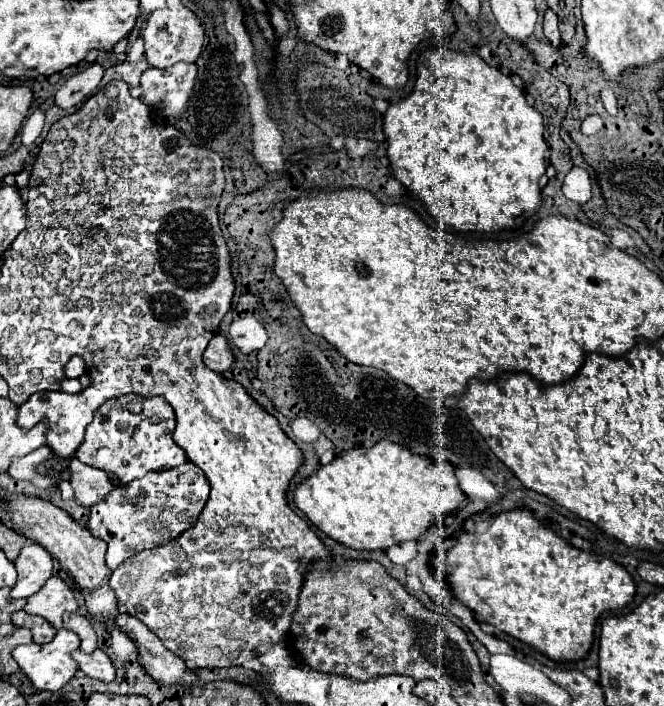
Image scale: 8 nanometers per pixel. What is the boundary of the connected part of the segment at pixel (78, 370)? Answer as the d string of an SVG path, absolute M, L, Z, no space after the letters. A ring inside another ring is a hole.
M73 356L65 366L65 376L67 378L79 378L83 372L85 372L85 362L79 356Z

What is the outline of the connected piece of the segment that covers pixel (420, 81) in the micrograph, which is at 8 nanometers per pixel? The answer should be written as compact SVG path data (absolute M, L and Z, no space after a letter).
M429 48L419 56L417 62L417 82L413 92L395 102L389 104L385 116L383 116L383 130L387 136L387 156L391 160L391 170L393 176L411 192L415 192L423 204L425 204L429 214L440 220L448 228L454 232L499 232L503 228L513 228L511 224L515 224L521 216L527 218L531 216L539 204L541 204L541 186L539 186L539 178L545 174L545 152L549 150L547 142L543 140L543 120L541 114L527 102L527 96L521 88L517 88L511 82L509 74L503 74L499 68L487 64L477 52L457 52L457 50L447 50L447 48Z

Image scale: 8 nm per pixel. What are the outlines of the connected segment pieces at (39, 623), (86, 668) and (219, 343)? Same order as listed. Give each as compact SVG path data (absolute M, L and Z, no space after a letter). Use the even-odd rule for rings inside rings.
M15 612L11 616L13 624L15 626L23 626L23 628L29 628L33 632L33 642L37 644L45 644L45 642L51 642L53 636L55 636L55 628L41 616L33 616L33 614L27 614L27 612Z
M99 648L91 654L75 650L73 660L79 664L81 672L89 678L97 678L97 680L103 680L103 682L111 682L115 678L115 668L113 668L109 656Z
M221 334L213 336L213 340L209 342L209 346L203 354L203 362L207 368L221 372L221 374L231 370L231 366L235 364L235 356L233 356L233 350L225 336L221 336Z

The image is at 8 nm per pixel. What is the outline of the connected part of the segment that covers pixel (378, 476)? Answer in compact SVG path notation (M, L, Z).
M381 440L371 448L355 446L345 454L335 456L327 466L319 466L295 488L293 502L311 520L311 524L329 538L355 550L385 550L405 540L417 540L433 522L439 522L443 516L457 510L465 502L465 494L459 488L451 464L439 464L431 458L409 452L401 444Z

